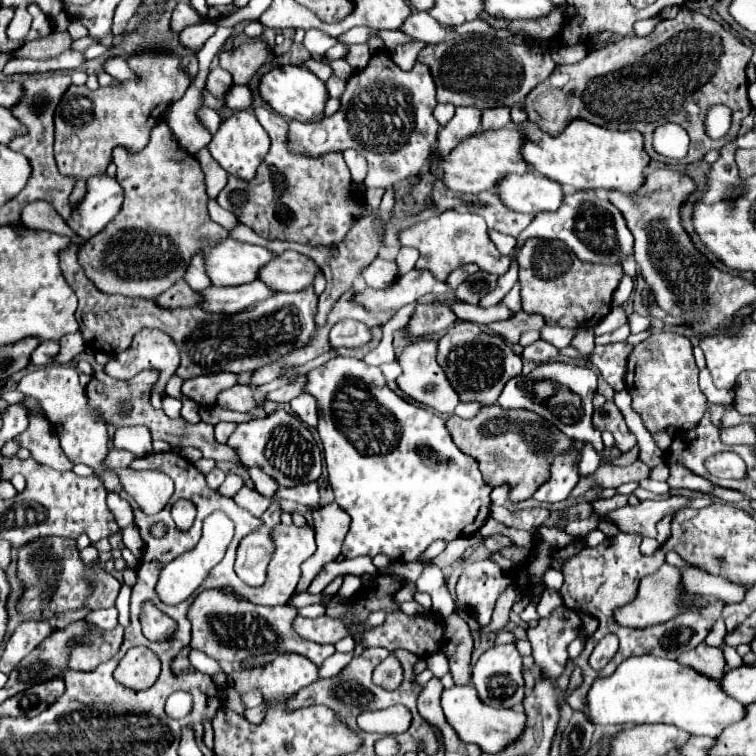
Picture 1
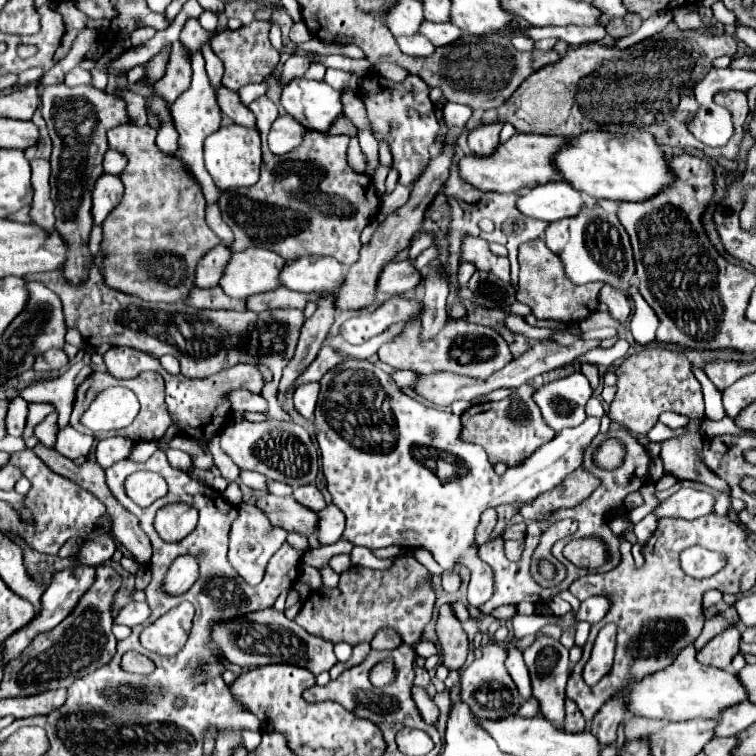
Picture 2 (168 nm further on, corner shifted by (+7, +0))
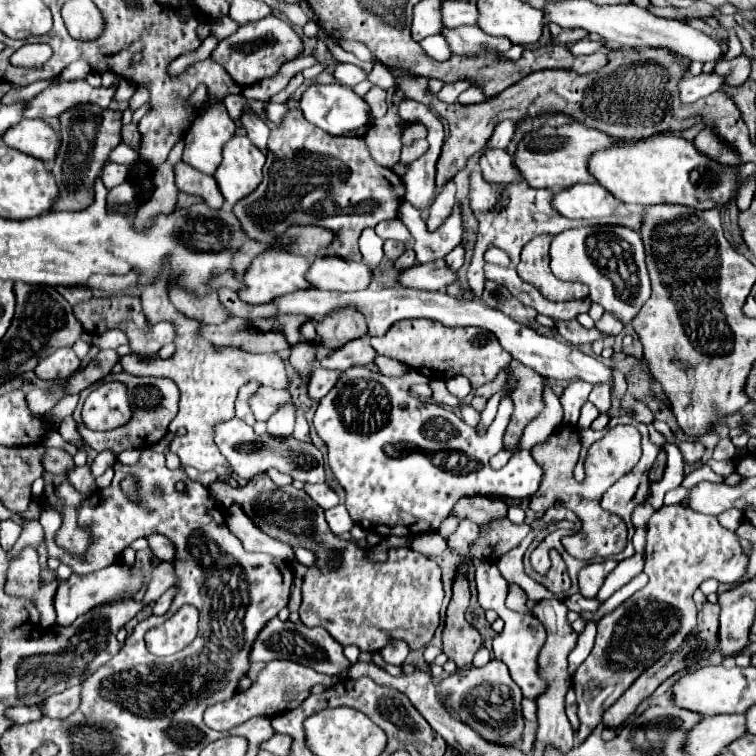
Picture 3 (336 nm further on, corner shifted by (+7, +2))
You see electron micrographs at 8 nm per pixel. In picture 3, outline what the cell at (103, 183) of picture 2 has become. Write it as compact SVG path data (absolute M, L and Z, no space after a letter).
M108 163L102 171L102 181L106 189L114 189L116 185L122 185L126 181L128 175L128 167L118 165L118 163Z

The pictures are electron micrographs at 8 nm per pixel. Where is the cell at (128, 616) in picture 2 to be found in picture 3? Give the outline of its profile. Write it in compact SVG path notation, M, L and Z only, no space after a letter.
M174 587L170 589L170 591L166 591L156 603L154 603L154 607L152 607L152 613L154 615L164 615L166 611L168 611L168 607L170 607L170 603L172 603L172 597L174 597Z

